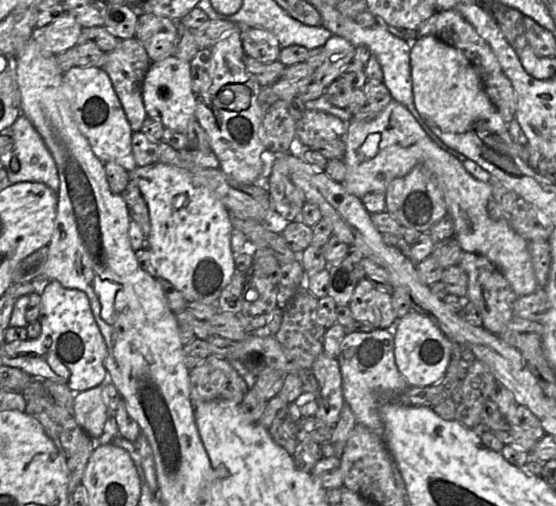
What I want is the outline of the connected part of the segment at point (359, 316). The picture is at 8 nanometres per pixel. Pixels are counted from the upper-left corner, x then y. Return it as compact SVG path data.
M366 281L357 283L347 306L355 321L370 323L377 329L387 329L398 319L391 294L374 288Z

